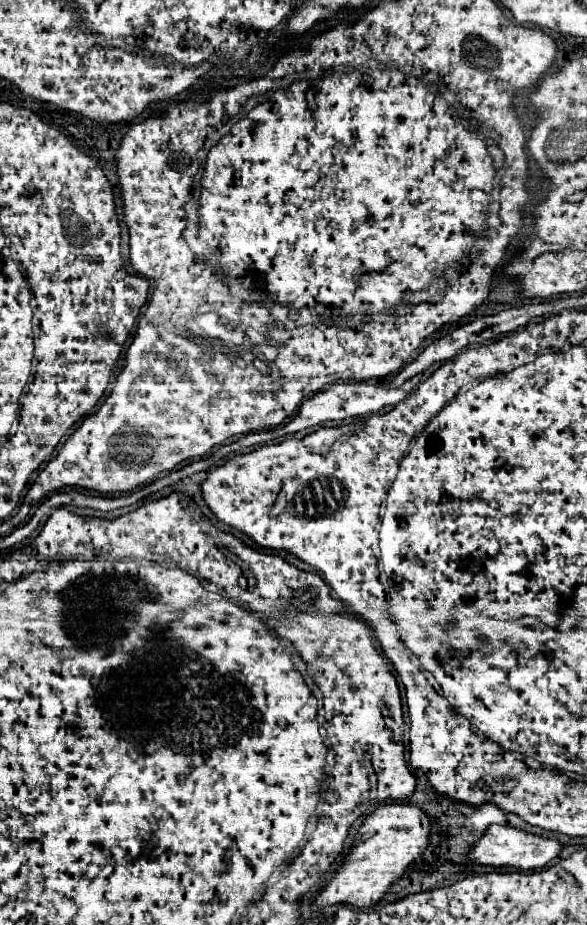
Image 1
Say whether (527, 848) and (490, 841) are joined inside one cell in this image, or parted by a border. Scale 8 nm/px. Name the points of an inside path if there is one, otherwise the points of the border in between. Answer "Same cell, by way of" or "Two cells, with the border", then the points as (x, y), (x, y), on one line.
Same cell, by way of (497, 848)

